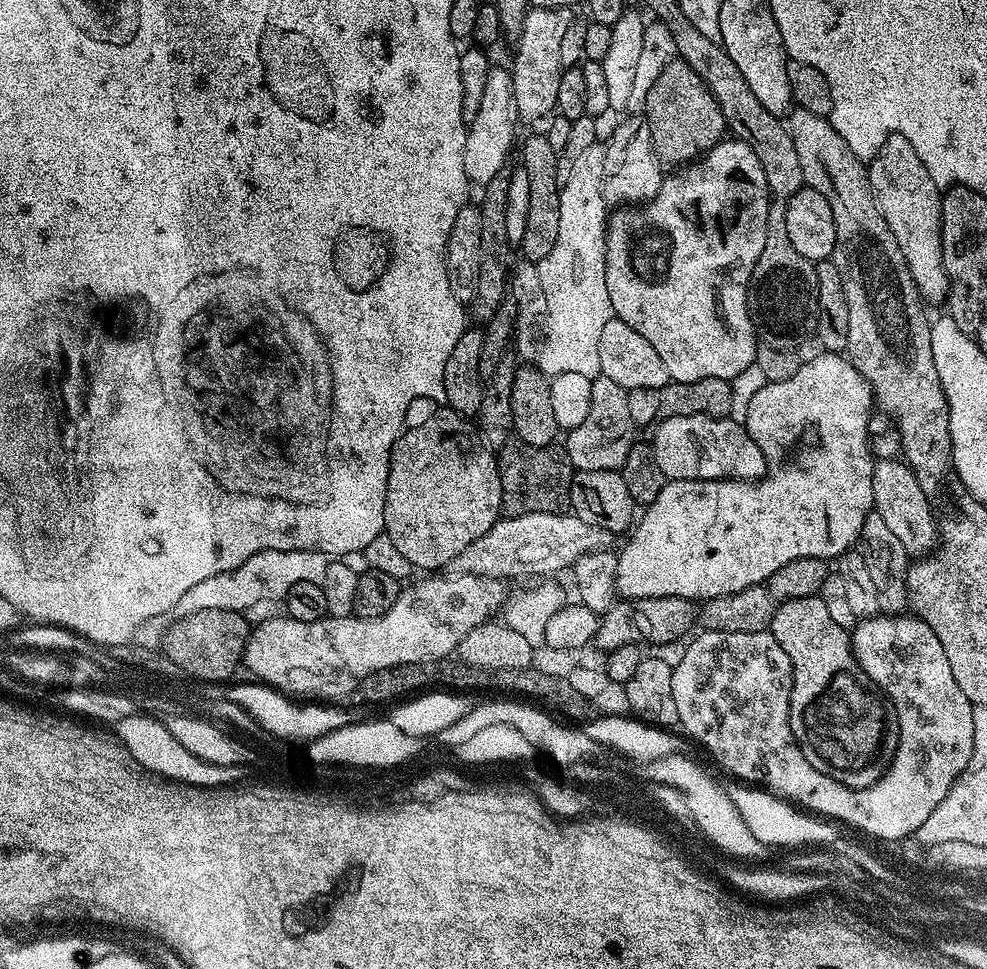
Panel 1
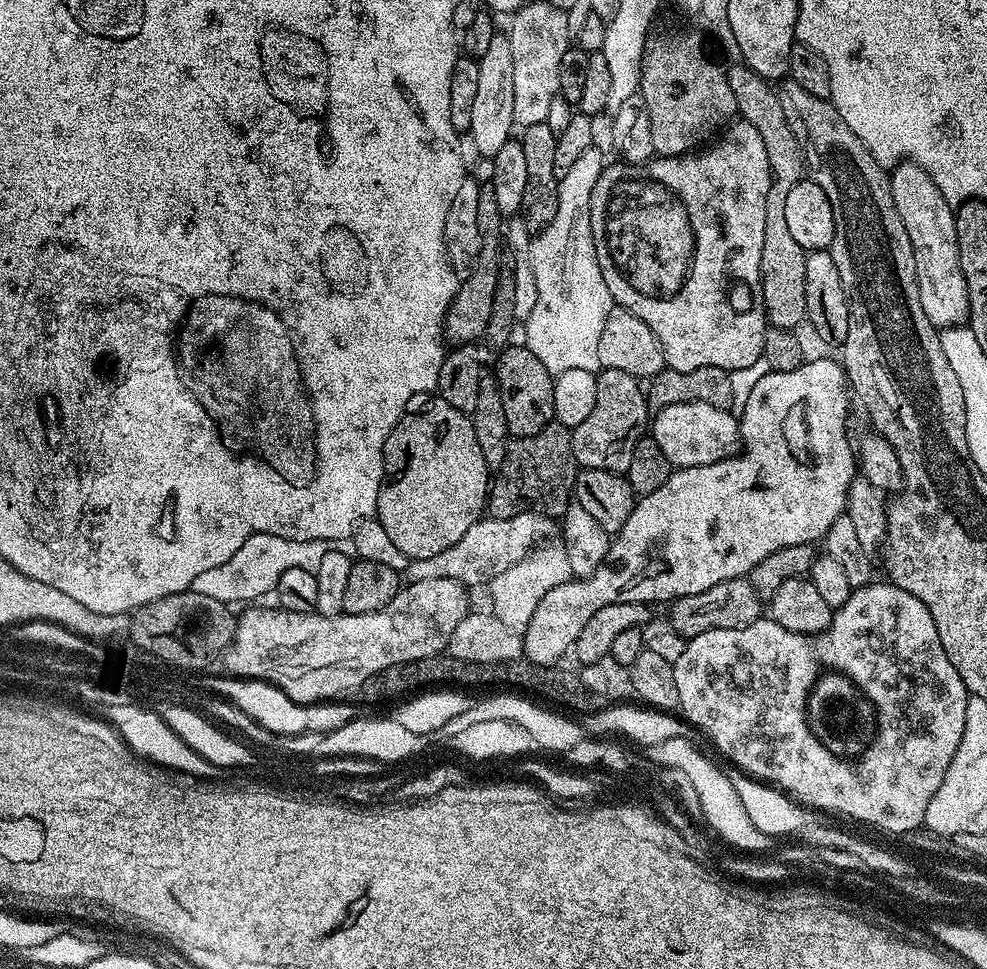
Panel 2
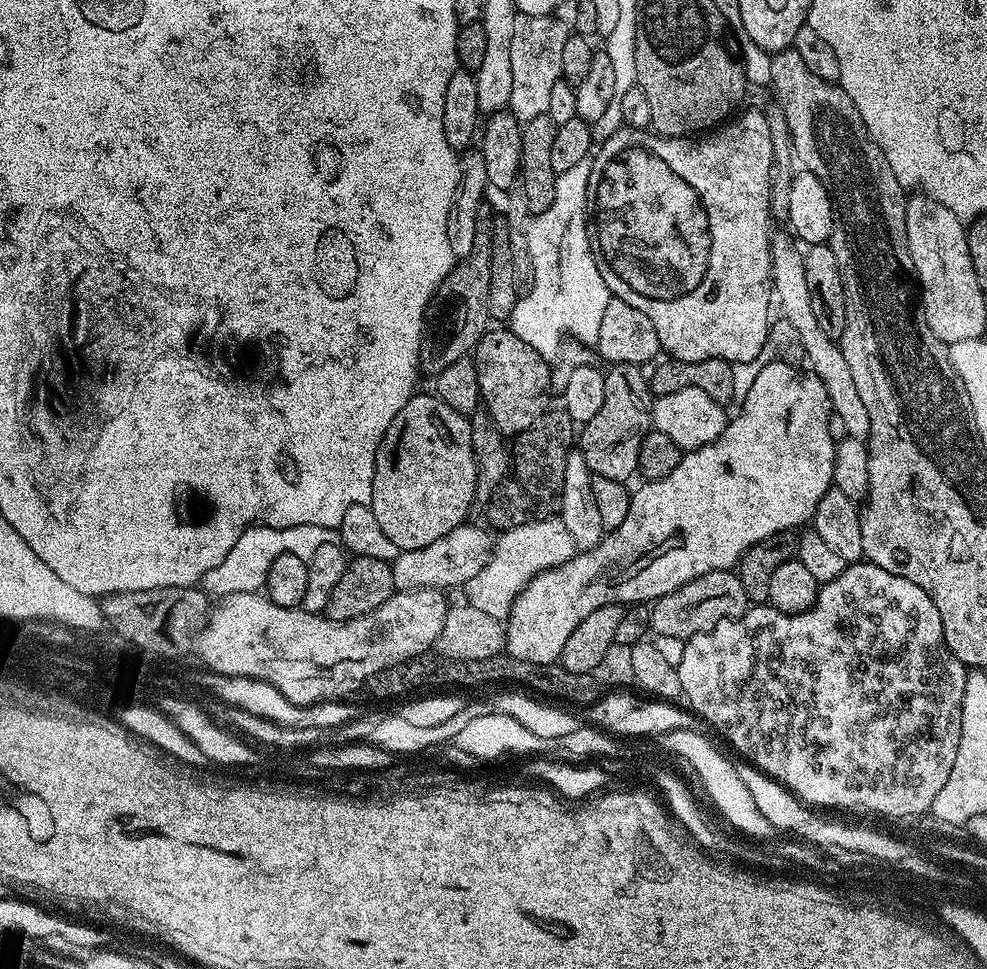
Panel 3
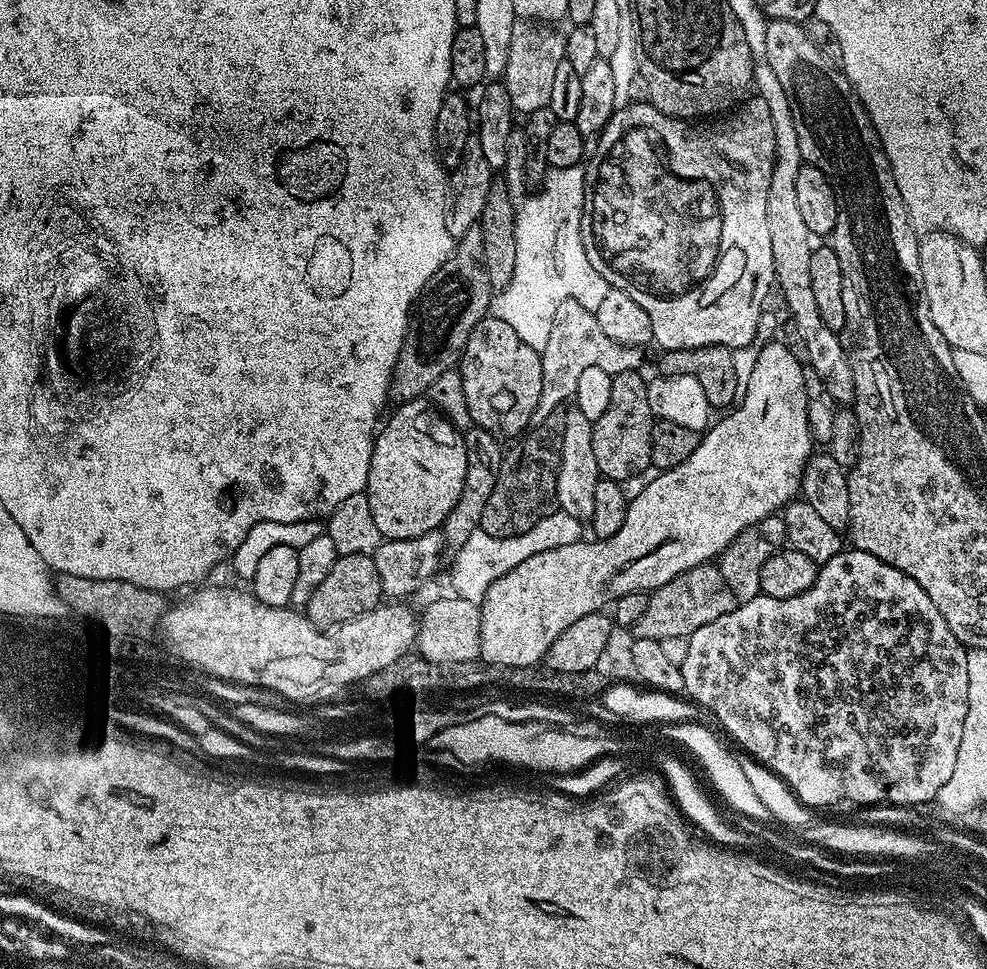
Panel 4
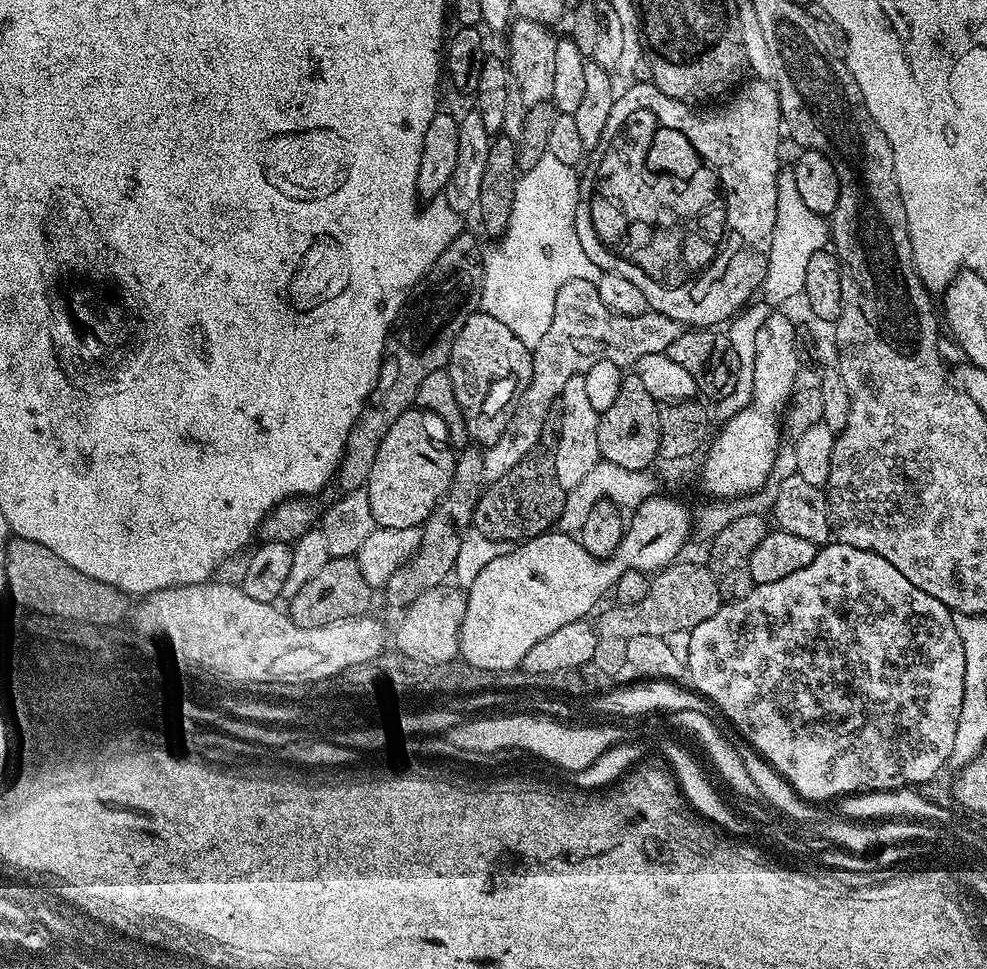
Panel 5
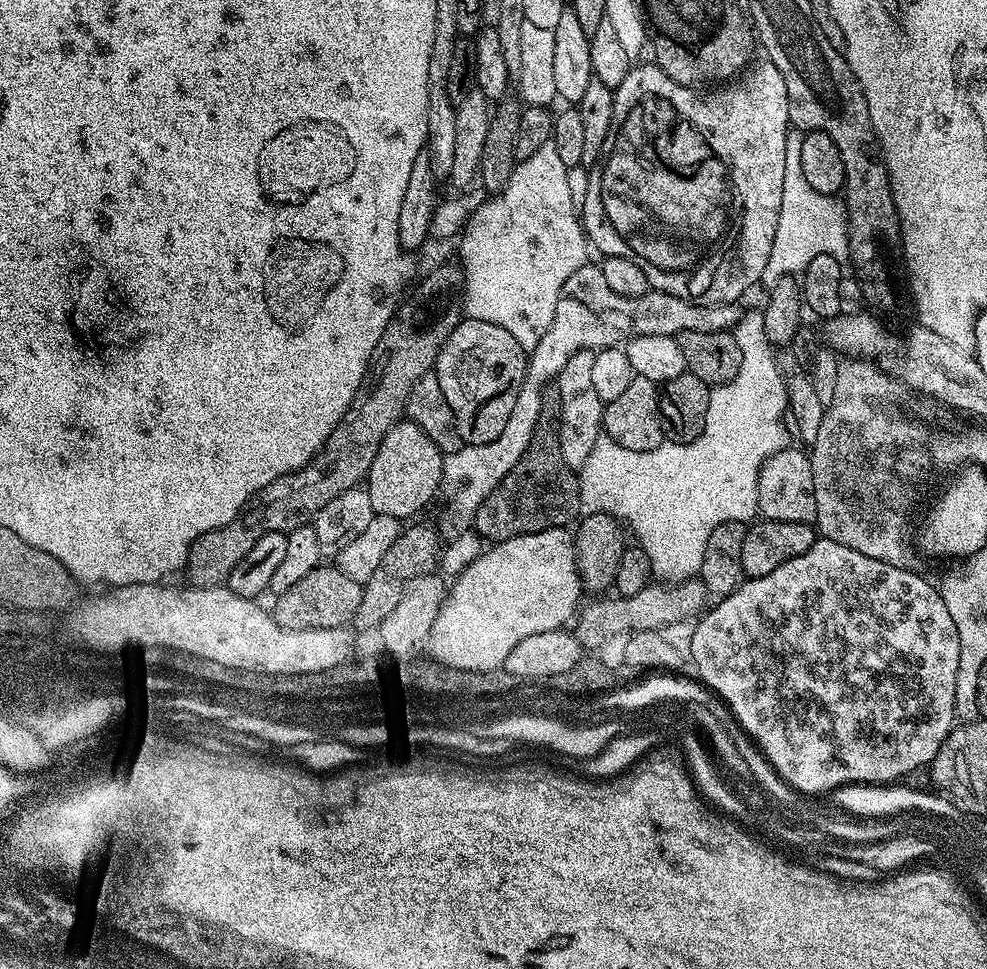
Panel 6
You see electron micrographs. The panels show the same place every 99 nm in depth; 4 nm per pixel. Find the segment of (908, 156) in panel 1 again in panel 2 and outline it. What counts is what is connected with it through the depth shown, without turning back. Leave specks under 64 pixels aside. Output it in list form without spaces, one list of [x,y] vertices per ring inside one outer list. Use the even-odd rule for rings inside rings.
[[[905,160],[891,169],[888,181],[898,218],[910,234],[910,246],[914,254],[914,270],[918,282],[918,298],[926,318],[937,330],[955,328],[968,319],[968,283],[962,274],[958,258],[958,234],[953,205],[942,198],[942,190],[934,186],[934,178],[912,160]]]

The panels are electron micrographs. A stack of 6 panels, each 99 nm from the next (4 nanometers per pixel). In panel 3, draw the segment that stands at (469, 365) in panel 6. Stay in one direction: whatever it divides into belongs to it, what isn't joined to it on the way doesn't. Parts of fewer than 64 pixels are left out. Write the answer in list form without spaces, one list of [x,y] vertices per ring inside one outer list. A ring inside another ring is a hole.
[[[496,326],[485,332],[476,343],[474,359],[478,370],[478,386],[483,411],[488,413],[489,418],[495,422],[496,429],[504,437],[515,438],[522,430],[534,426],[534,422],[538,422],[538,418],[542,418],[542,414],[549,411],[548,395],[553,395],[554,392],[549,361],[544,360],[542,354],[534,350],[534,346],[526,346],[526,342],[522,342],[522,338],[515,336],[507,327]]]

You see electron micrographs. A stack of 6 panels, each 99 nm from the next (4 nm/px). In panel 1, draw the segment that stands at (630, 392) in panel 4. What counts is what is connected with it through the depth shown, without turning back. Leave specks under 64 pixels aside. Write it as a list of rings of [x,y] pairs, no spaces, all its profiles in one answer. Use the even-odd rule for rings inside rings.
[[[597,376],[590,386],[590,410],[586,413],[585,420],[573,428],[567,429],[568,441],[562,444],[563,451],[567,452],[568,460],[577,472],[586,470],[610,470],[615,472],[623,468],[626,454],[630,454],[633,444],[637,443],[636,420],[632,417],[632,404],[628,401],[629,389],[618,386],[618,382],[605,376]]]

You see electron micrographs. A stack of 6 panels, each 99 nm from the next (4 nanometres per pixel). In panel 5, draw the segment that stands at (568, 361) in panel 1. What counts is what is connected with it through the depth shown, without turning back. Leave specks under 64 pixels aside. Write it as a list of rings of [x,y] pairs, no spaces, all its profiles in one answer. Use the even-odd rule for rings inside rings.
[[[547,154],[538,158],[531,175],[521,176],[514,190],[510,222],[503,237],[482,256],[484,281],[480,283],[479,307],[498,318],[498,322],[510,326],[530,349],[536,348],[538,342],[542,342],[542,334],[550,330],[558,290],[574,278],[595,282],[601,274],[600,268],[586,258],[582,242],[578,242],[576,207],[579,201],[577,169]]]

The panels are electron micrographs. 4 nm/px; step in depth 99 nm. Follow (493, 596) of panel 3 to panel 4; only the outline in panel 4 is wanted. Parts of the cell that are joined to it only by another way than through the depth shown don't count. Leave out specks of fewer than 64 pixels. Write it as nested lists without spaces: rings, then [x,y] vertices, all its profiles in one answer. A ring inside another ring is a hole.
[[[553,510],[544,516],[526,534],[518,534],[510,538],[498,538],[485,532],[475,532],[462,542],[460,548],[455,549],[452,560],[452,588],[457,596],[466,598],[466,602],[481,605],[486,598],[486,590],[502,574],[514,570],[514,566],[522,566],[526,558],[534,558],[534,554],[542,554],[542,550],[554,550],[558,546],[570,546],[578,539],[578,521],[570,514]]]

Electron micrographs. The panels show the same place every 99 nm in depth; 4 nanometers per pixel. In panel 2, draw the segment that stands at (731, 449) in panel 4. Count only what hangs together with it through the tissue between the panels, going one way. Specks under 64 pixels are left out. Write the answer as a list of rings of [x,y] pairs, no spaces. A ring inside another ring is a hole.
[[[808,358],[797,369],[786,370],[785,372],[770,371],[764,378],[759,379],[750,391],[745,412],[738,417],[742,451],[731,456],[728,460],[710,462],[710,466],[690,466],[689,468],[675,469],[668,475],[666,482],[662,482],[662,486],[658,486],[658,490],[654,490],[654,494],[639,497],[630,518],[626,518],[626,526],[622,526],[622,530],[615,533],[614,539],[609,543],[608,553],[602,566],[598,566],[598,570],[594,570],[594,574],[567,580],[562,582],[562,586],[554,586],[554,590],[550,590],[550,594],[546,594],[546,598],[542,598],[542,602],[538,602],[538,610],[534,610],[534,618],[530,618],[528,628],[522,634],[524,652],[535,657],[536,660],[549,661],[554,666],[559,665],[559,660],[567,652],[569,655],[575,649],[576,639],[582,626],[586,626],[586,621],[595,612],[602,610],[602,606],[610,606],[618,602],[655,606],[659,600],[671,602],[686,594],[702,594],[702,590],[710,590],[710,586],[718,586],[718,582],[747,577],[748,573],[754,570],[754,566],[758,566],[758,562],[762,562],[762,558],[774,554],[774,550],[782,550],[786,546],[798,546],[799,544],[815,545],[816,540],[818,542],[823,541],[835,520],[839,516],[845,515],[848,488],[851,486],[852,480],[858,475],[858,456],[854,451],[853,441],[852,444],[848,441],[848,396],[850,400],[848,377],[843,367],[837,361],[835,364],[832,360],[811,360]]]

